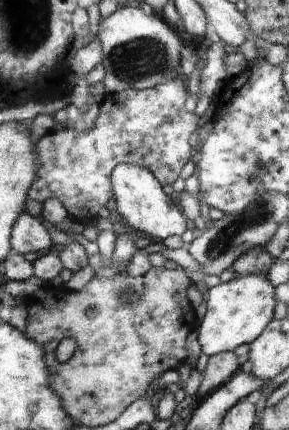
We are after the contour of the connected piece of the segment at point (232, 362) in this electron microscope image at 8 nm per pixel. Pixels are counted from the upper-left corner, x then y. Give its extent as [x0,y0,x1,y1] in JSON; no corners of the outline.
[197,352,241,398]

